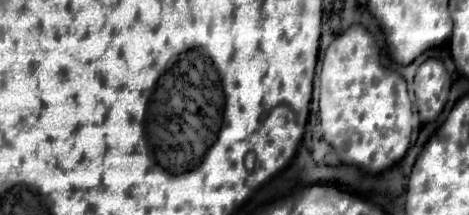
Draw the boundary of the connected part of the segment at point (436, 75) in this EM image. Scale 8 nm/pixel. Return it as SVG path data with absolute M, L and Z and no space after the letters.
M428 58L420 64L414 76L414 92L418 100L420 120L432 122L444 108L450 92L450 74L440 58Z

